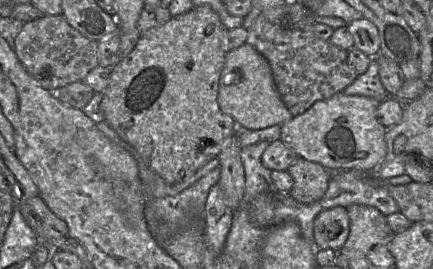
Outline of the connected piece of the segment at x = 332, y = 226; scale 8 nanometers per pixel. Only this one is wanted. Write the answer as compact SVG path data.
M336 206L319 212L313 222L313 239L319 249L340 251L350 231L346 208Z

